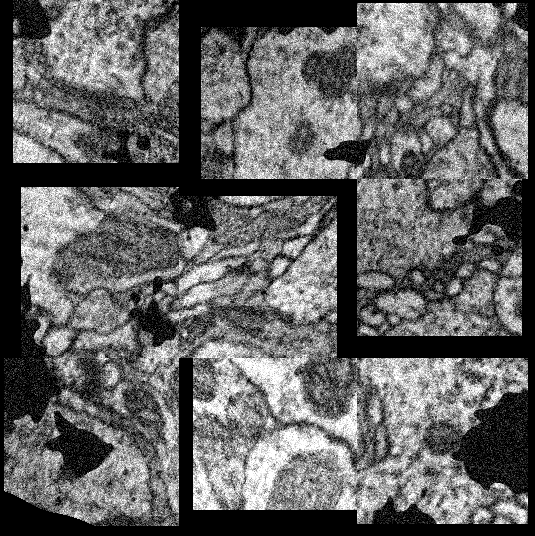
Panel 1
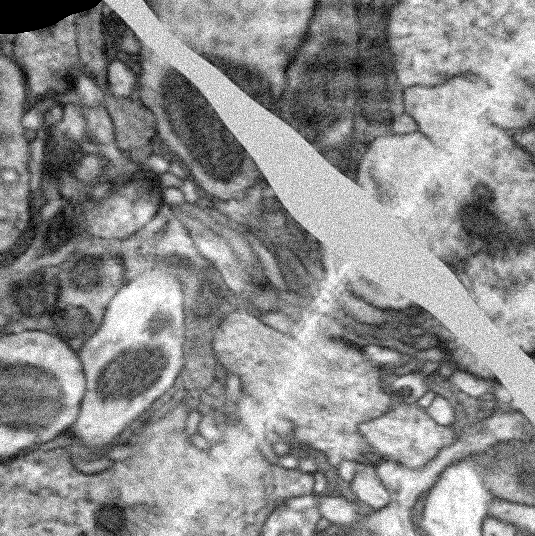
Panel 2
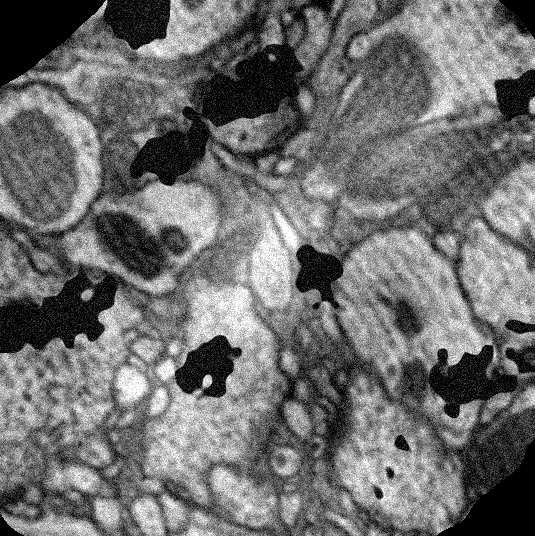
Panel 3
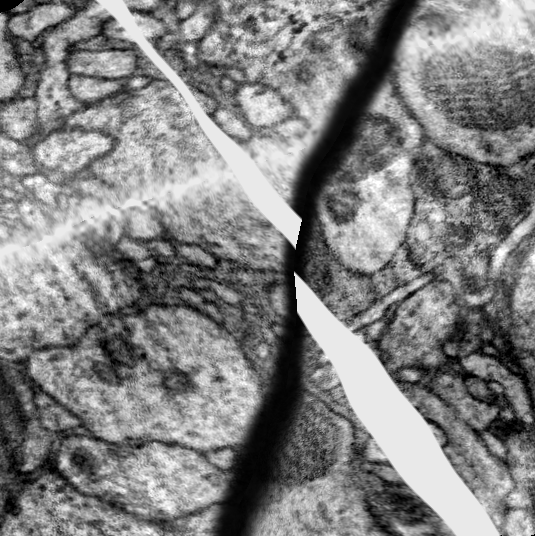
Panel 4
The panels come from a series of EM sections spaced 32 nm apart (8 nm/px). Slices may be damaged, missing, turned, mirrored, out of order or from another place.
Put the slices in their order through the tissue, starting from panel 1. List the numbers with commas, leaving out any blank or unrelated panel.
1, 2, 3, 4

